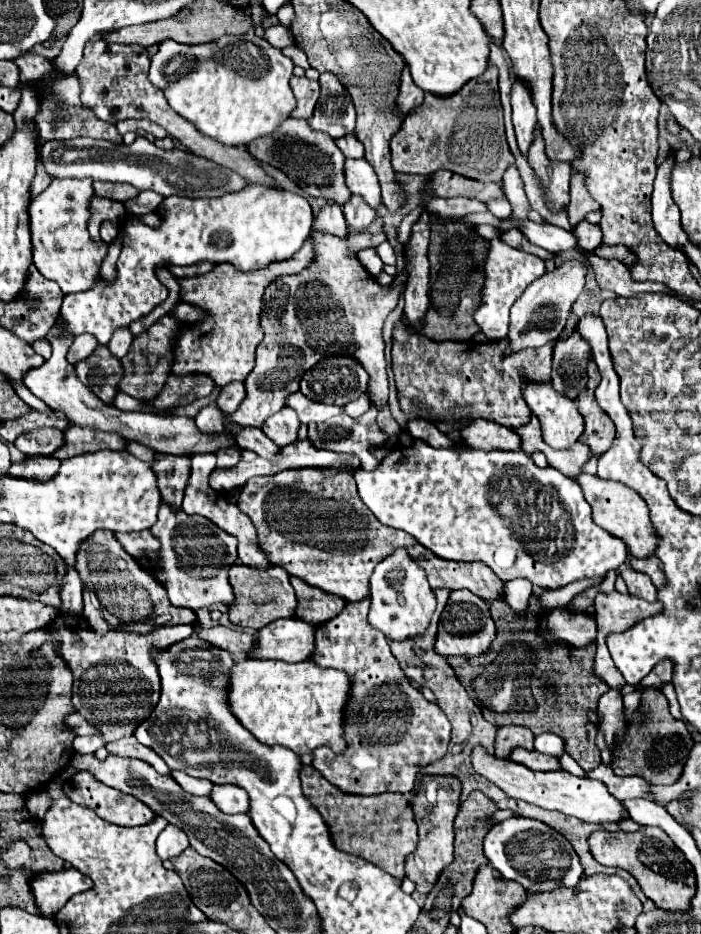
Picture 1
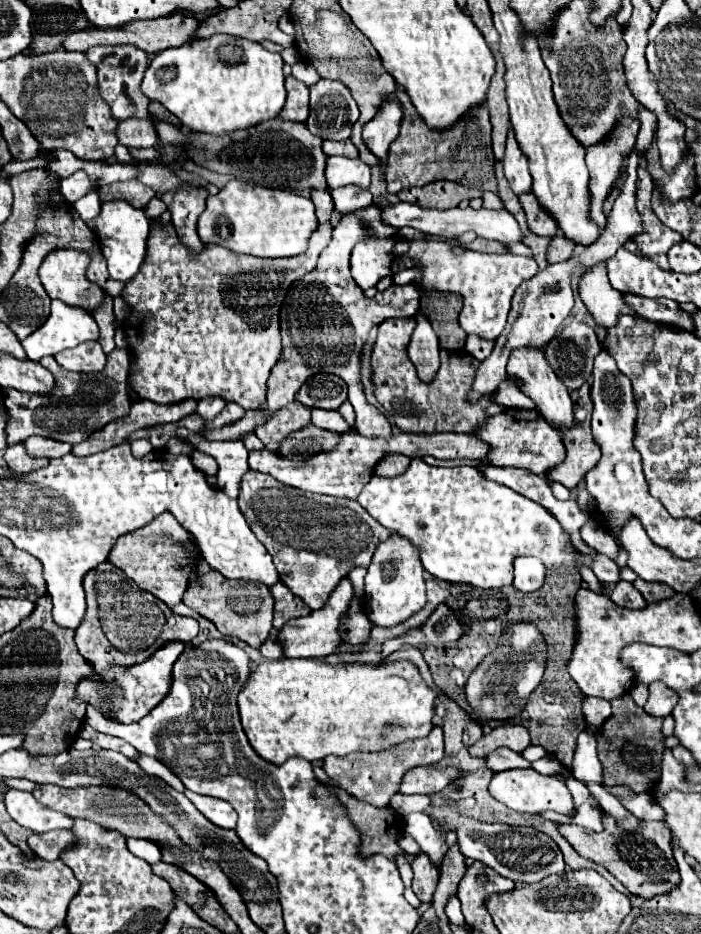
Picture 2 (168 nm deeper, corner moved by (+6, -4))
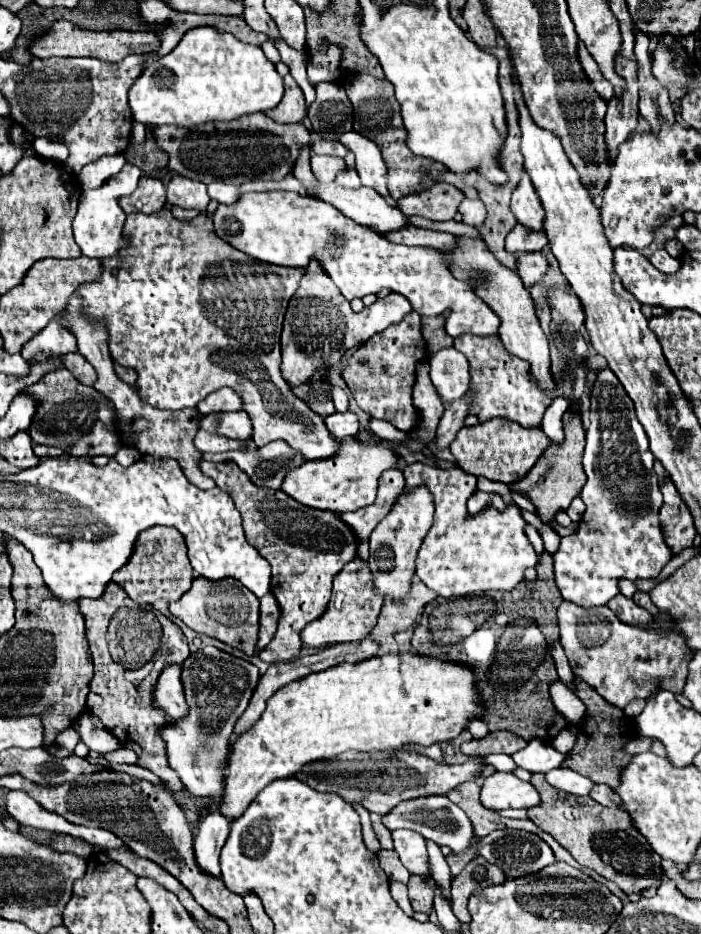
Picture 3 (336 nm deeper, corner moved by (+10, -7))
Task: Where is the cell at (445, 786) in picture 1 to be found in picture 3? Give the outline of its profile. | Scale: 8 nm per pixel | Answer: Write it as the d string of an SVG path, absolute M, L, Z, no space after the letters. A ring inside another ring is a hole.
M411 876L407 888L409 888L409 900L413 910L429 914L433 908L433 886L429 886L429 882L421 882L421 878Z

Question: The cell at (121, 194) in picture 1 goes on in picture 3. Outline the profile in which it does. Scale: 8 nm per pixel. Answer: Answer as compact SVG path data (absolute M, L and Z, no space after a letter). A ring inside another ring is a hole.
M141 176L137 190L131 196L121 198L119 204L123 206L123 210L127 214L133 214L133 212L153 214L153 212L161 210L165 204L165 186L157 178Z

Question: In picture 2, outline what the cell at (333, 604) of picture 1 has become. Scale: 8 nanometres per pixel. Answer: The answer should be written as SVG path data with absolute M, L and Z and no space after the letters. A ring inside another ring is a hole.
M275 583L271 587L271 595L275 599L275 613L273 613L273 629L279 631L289 619L293 617L305 617L309 615L309 607L305 607L305 603L301 603L301 599L297 599L283 583Z

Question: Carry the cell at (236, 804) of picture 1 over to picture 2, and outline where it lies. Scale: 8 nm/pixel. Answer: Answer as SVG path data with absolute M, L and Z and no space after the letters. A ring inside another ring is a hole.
M185 791L185 795L213 825L217 825L221 829L235 829L237 813L233 811L233 807L229 803L225 803L223 799L197 795L193 791Z

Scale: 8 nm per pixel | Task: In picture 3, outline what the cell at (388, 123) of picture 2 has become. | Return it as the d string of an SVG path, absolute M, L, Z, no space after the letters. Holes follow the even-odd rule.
M355 130L345 132L337 140L357 156L357 174L361 178L361 184L377 190L389 204L397 206L387 192L387 166L381 158L381 148L363 134L357 134Z

